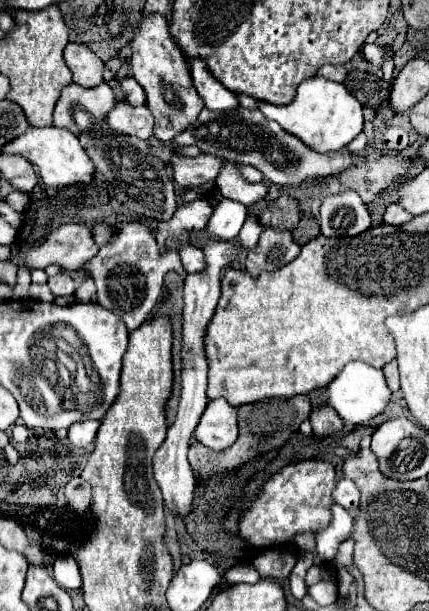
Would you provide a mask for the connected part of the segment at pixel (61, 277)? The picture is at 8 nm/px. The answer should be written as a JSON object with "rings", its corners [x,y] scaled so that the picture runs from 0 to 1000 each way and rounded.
{"rings":[[[138,445],[133,452],[114,455],[110,465],[128,484],[166,484],[175,478],[175,458],[156,445]]]}

